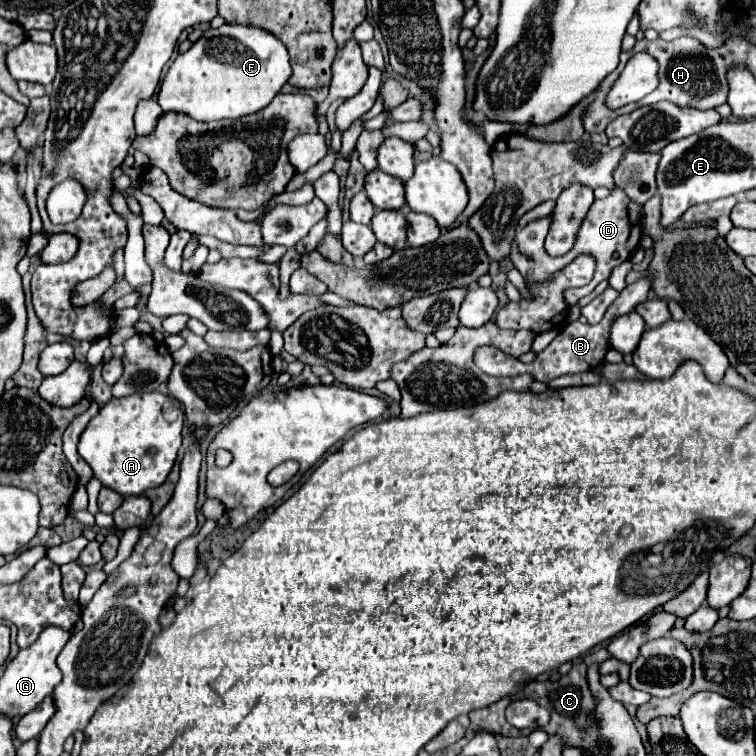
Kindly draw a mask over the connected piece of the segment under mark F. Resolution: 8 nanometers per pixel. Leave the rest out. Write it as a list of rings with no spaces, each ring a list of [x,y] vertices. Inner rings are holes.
[[[224,24],[218,30],[206,30],[188,52],[178,54],[178,58],[172,62],[170,70],[166,72],[160,84],[158,104],[164,112],[180,112],[198,122],[242,118],[266,108],[272,102],[272,98],[280,92],[280,88],[288,82],[288,78],[290,58],[286,46],[276,36],[270,36],[270,32],[262,32],[262,28],[242,28]]]

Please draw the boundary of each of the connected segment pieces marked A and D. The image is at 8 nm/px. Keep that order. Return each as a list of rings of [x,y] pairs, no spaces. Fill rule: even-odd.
[[[160,392],[114,398],[100,408],[82,432],[78,454],[86,460],[94,472],[94,478],[98,478],[102,486],[116,490],[124,498],[138,496],[166,482],[182,444],[182,422],[184,414],[178,402]],[[164,412],[174,414],[178,422],[168,422]]]
[[[614,188],[614,192],[608,198],[596,200],[592,204],[588,216],[586,216],[586,222],[582,222],[582,228],[578,232],[578,240],[576,240],[572,252],[568,252],[570,254],[570,262],[580,254],[592,256],[596,260],[596,272],[594,272],[594,278],[586,286],[568,288],[564,292],[566,304],[574,306],[582,296],[590,294],[602,280],[608,280],[612,270],[618,264],[622,264],[624,260],[628,260],[630,254],[636,250],[636,246],[640,242],[640,236],[642,236],[642,206],[632,204],[632,200],[620,188]]]

